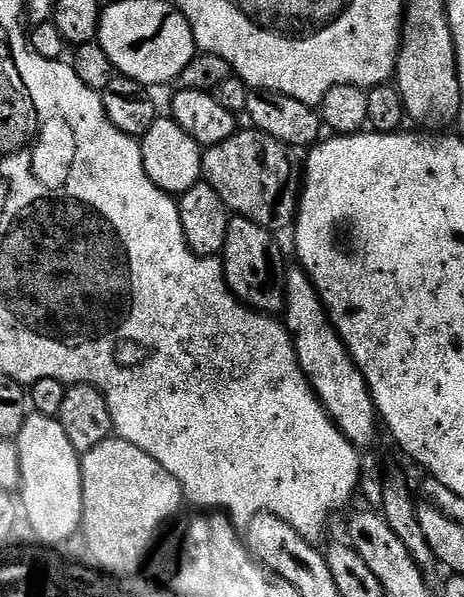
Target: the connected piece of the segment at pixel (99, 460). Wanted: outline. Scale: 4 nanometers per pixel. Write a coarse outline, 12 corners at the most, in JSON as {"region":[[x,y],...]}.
{"region":[[111,436],[84,451],[89,546],[136,575],[181,482]]}

